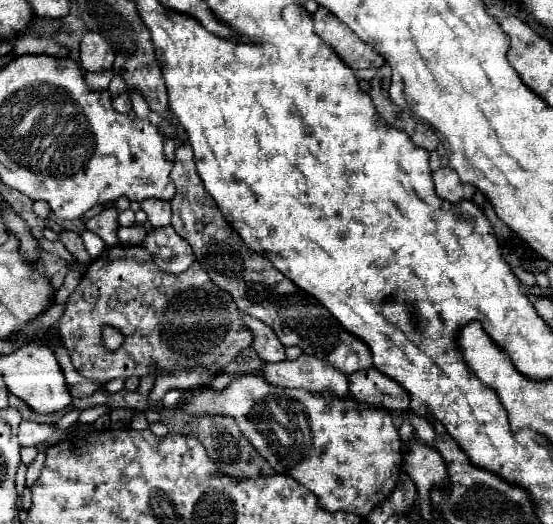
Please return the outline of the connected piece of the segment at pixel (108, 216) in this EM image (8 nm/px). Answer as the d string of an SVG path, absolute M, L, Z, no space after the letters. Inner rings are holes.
M105 209L105 211L101 211L99 215L95 215L95 217L91 217L87 223L85 223L85 229L89 229L91 233L95 233L95 235L99 235L103 241L105 241L105 245L117 245L117 215L119 215L119 211L117 209Z

